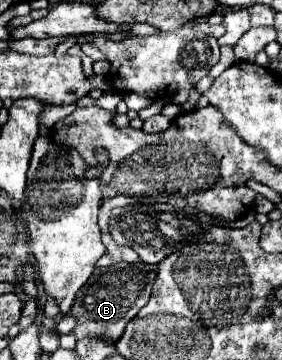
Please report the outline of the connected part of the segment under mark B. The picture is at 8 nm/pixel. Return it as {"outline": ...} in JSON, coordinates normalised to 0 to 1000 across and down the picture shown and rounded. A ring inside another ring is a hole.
{"outline":[[[411,731],[397,742],[355,742],[326,758],[326,775],[284,803],[270,819],[270,842],[255,853],[255,875],[270,881],[262,925],[277,942],[298,936],[383,936],[426,942],[454,892],[525,842],[532,808],[553,775],[553,736],[518,731]]]}

